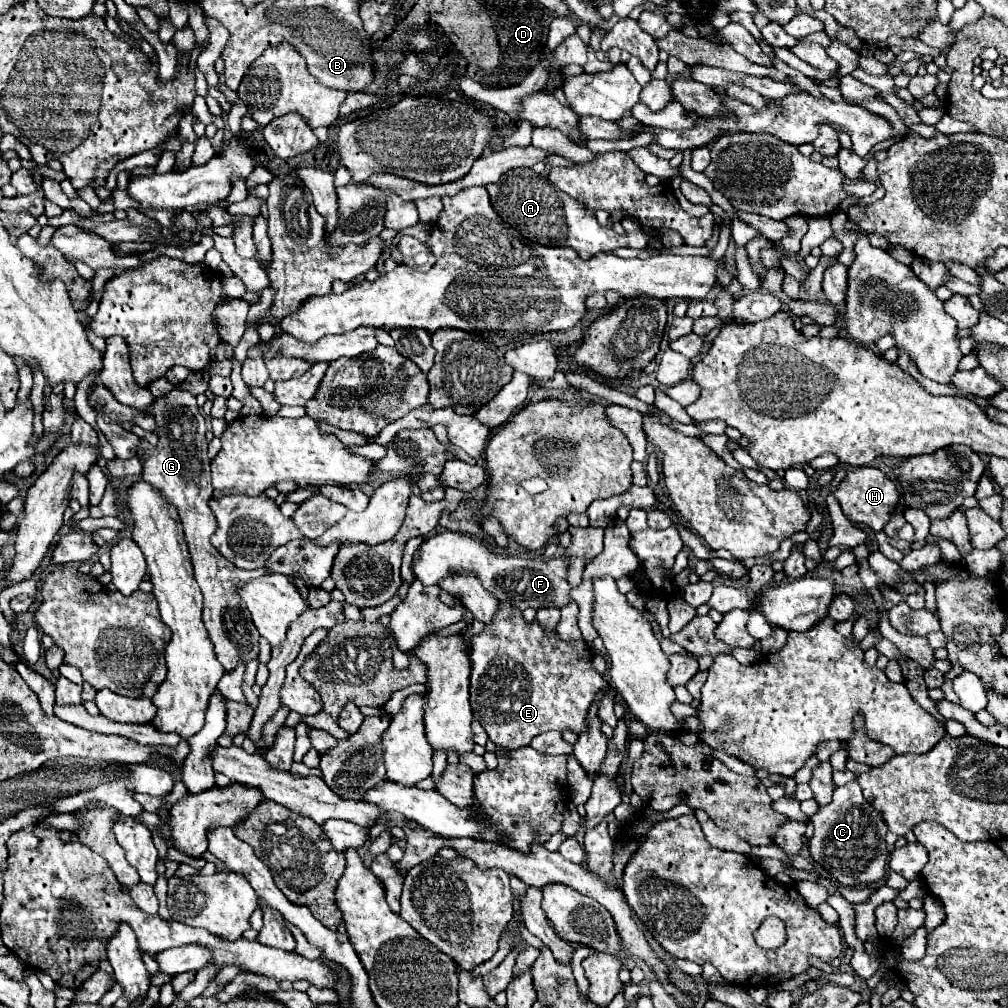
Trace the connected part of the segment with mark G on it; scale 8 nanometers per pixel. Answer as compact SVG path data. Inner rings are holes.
M172 390L144 410L144 414L156 420L154 434L158 436L158 444L152 446L148 440L140 438L138 458L142 462L142 478L152 486L164 490L168 502L174 502L180 522L184 526L188 550L192 556L194 576L204 596L204 626L214 644L216 656L226 672L234 670L238 660L252 660L258 656L258 630L250 618L248 608L240 598L240 586L252 582L258 576L264 576L264 568L260 570L242 570L228 562L218 550L212 546L210 536L216 532L216 516L210 510L208 502L212 498L212 482L210 482L210 460L208 460L208 442L206 442L206 418L196 404L196 396L184 390Z

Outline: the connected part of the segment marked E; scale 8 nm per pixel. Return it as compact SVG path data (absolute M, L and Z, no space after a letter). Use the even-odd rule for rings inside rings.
M500 606L496 622L486 626L478 636L472 638L472 674L470 674L470 704L474 718L484 726L490 740L502 748L520 748L530 740L548 730L572 730L580 734L584 730L584 718L590 702L604 688L604 678L590 666L590 652L584 640L564 642L558 634L544 634L540 626L528 624L518 610Z

